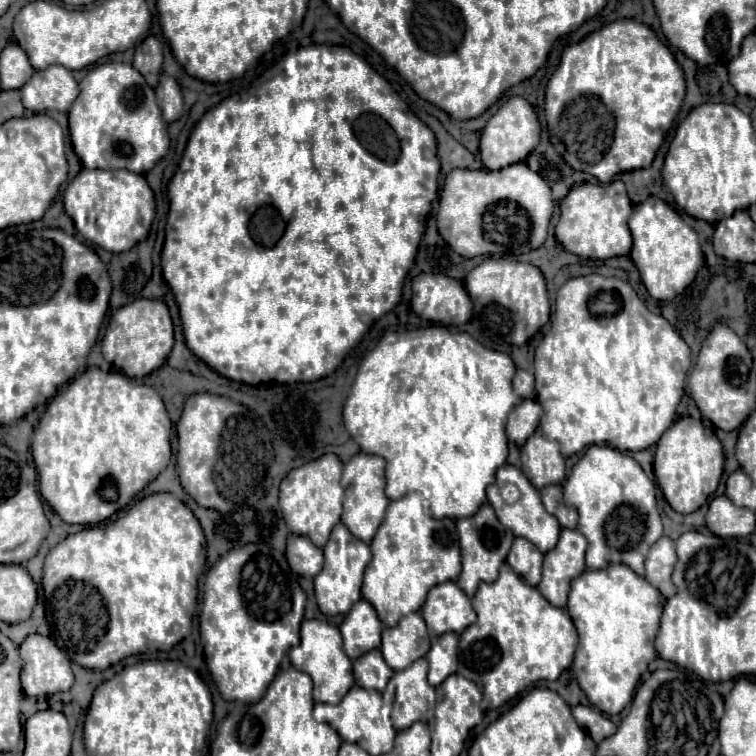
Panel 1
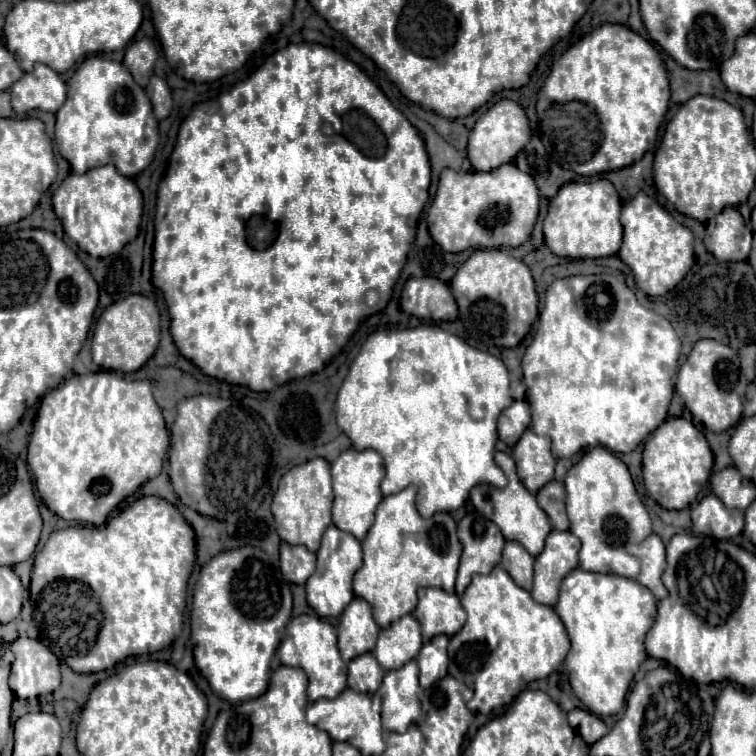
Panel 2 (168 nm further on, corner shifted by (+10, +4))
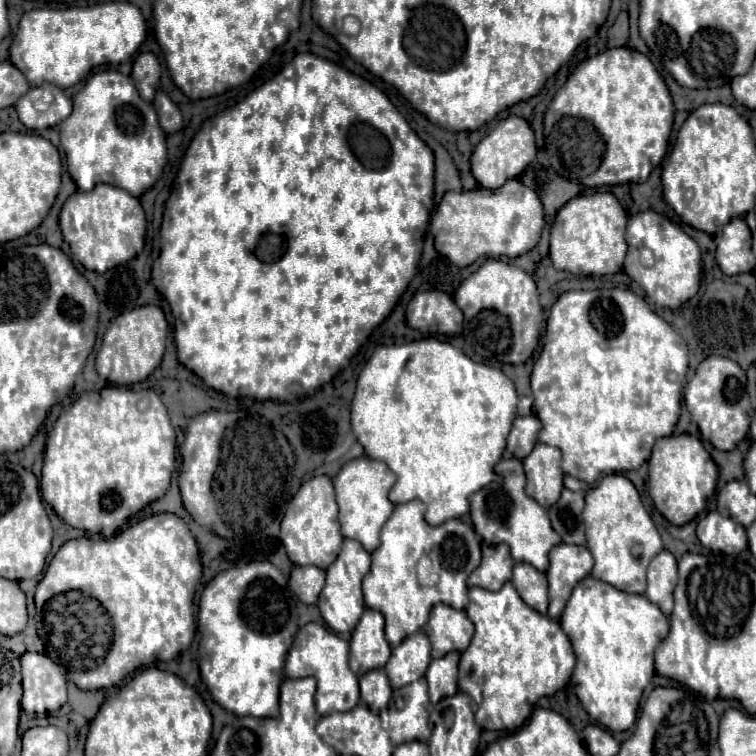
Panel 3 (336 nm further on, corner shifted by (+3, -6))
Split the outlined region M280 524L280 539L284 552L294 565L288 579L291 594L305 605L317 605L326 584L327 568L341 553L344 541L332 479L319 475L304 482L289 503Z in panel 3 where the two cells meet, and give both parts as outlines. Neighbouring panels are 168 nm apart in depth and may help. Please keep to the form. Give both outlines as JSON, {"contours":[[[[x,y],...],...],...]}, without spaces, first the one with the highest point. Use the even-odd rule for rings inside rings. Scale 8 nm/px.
{"contours":[[[[316,476],[299,488],[280,520],[280,539],[294,566],[313,565],[327,571],[342,550],[344,537],[338,519],[334,484],[329,476]]],[[[313,565],[294,566],[288,579],[291,594],[305,605],[317,605],[326,584],[326,571]]]]}

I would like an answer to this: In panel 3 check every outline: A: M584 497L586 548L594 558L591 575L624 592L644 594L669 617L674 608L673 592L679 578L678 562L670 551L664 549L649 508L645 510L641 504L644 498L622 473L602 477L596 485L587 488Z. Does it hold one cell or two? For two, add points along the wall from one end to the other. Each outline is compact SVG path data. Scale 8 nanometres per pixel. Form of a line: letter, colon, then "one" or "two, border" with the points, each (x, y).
A: two, border (664, 549), (649, 562), (645, 575), (646, 587), (644, 593)

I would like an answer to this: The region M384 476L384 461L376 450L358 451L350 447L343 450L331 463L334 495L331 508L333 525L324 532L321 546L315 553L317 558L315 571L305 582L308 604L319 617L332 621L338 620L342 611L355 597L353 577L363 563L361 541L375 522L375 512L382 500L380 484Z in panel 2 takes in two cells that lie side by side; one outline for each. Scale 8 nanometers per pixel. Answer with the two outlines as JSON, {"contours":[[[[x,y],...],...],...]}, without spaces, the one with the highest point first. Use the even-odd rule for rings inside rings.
{"contours":[[[[354,447],[343,450],[340,456],[331,463],[331,480],[334,495],[331,508],[333,525],[344,532],[349,532],[359,541],[364,540],[372,523],[375,522],[375,512],[380,500],[382,500],[380,484],[384,476],[384,461],[376,450],[358,451]]],[[[330,525],[325,530],[321,539],[321,546],[315,554],[317,558],[315,571],[305,582],[306,598],[315,614],[327,620],[336,621],[355,597],[353,577],[363,563],[361,541],[349,532],[344,532],[335,525]]]]}

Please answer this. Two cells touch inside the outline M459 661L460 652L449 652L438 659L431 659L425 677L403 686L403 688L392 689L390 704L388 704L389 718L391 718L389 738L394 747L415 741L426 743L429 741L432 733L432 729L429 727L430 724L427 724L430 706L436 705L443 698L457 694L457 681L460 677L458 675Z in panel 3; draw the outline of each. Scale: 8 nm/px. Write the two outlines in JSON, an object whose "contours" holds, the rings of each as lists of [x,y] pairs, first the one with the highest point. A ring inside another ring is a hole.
{"contours":[[[[449,652],[438,659],[431,659],[425,674],[430,706],[436,705],[443,698],[457,694],[459,661],[460,652]]],[[[425,677],[403,688],[392,689],[388,708],[391,718],[389,738],[394,747],[415,741],[429,741],[432,729],[427,724],[430,700]]]]}

